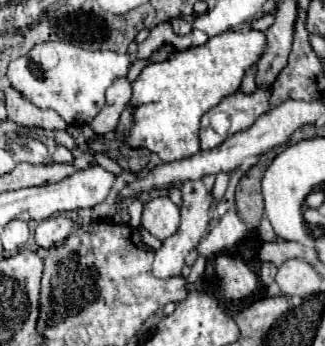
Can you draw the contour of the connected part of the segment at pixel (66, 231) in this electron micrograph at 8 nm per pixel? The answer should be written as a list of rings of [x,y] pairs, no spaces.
[[[65,215],[49,217],[37,225],[35,241],[39,247],[47,249],[53,245],[61,245],[73,231],[75,231],[75,223],[71,217],[65,217]]]

